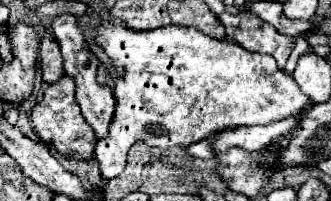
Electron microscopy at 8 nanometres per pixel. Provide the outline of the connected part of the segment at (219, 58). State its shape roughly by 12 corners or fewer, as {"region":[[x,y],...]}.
{"region":[[104,22],[116,118],[104,182],[136,140],[186,148],[310,106],[228,38]]}

